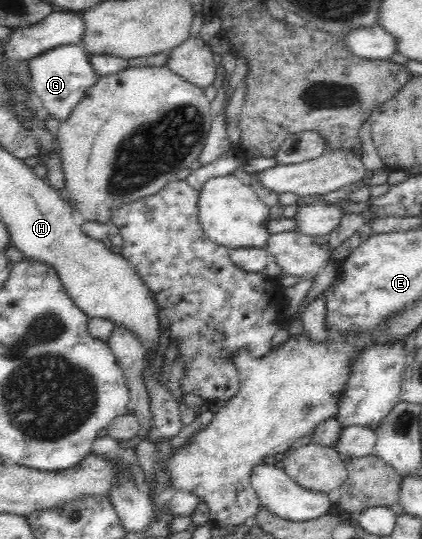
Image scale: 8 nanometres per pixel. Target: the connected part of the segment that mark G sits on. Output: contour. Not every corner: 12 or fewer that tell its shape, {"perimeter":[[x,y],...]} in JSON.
{"perimeter":[[76,44],[28,60],[34,98],[59,121],[99,73]]}

